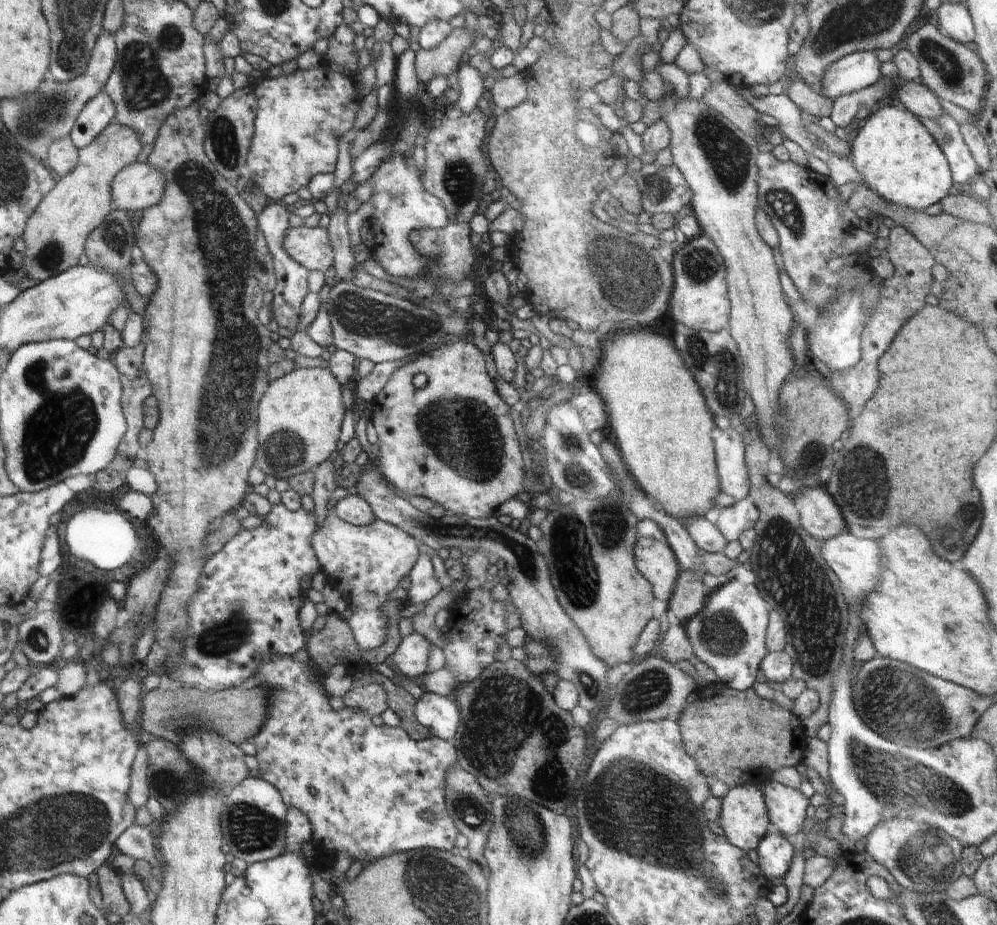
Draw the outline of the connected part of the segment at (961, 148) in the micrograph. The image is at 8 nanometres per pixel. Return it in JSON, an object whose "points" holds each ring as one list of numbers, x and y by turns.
{"points":[[943,112,938,119,919,118,930,131,949,159,953,169,954,182,959,184,957,191,965,183,972,183,980,175,980,168,965,145,959,124,948,113]]}

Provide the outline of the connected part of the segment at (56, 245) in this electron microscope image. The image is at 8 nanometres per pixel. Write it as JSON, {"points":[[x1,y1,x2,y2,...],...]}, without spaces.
{"points":[[120,120,112,122,90,146,80,150,78,168,72,174,62,177,33,218,30,218,24,237,27,251,24,253,23,273,40,283,79,266,80,258,87,254,87,243,91,235,116,208,116,178,126,166,138,162,142,152,144,142,138,130,122,124]]}

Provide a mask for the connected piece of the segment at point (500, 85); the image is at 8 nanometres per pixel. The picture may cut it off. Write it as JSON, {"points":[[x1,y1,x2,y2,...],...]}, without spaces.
{"points":[[522,73,511,78,496,78,487,96,496,111,509,110,527,101,528,86]]}

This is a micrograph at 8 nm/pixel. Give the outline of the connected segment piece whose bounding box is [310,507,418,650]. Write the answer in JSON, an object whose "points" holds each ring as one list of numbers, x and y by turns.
{"points":[[328,508,326,521,318,528,318,532,312,536,312,548,314,554,321,560,321,566,328,576,328,584,338,590,348,606,352,605,352,616,347,621,353,631,353,638,358,642,362,650,380,649,388,635,388,618,379,609,388,600,388,592,394,590,402,576,408,576,416,560,418,560,417,540,406,534,405,531,392,524,375,519,368,526,355,526,338,518,335,508]]}

